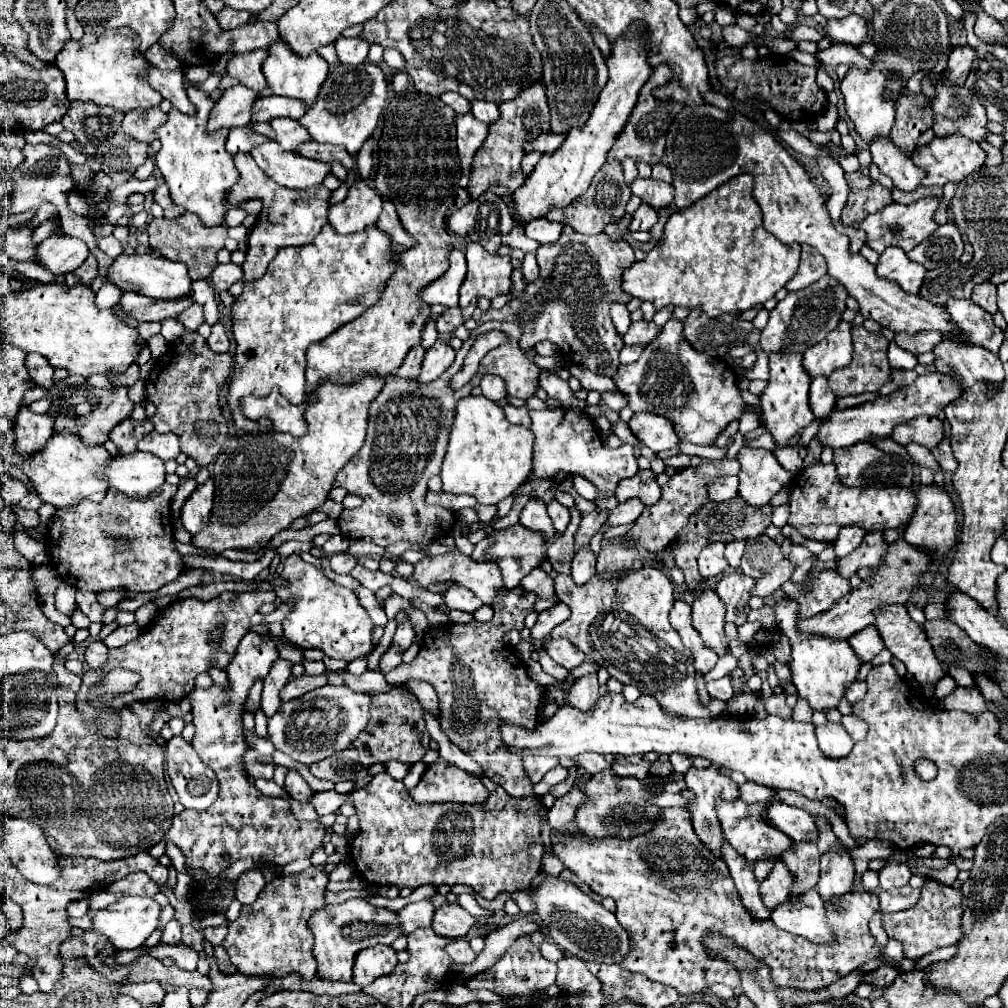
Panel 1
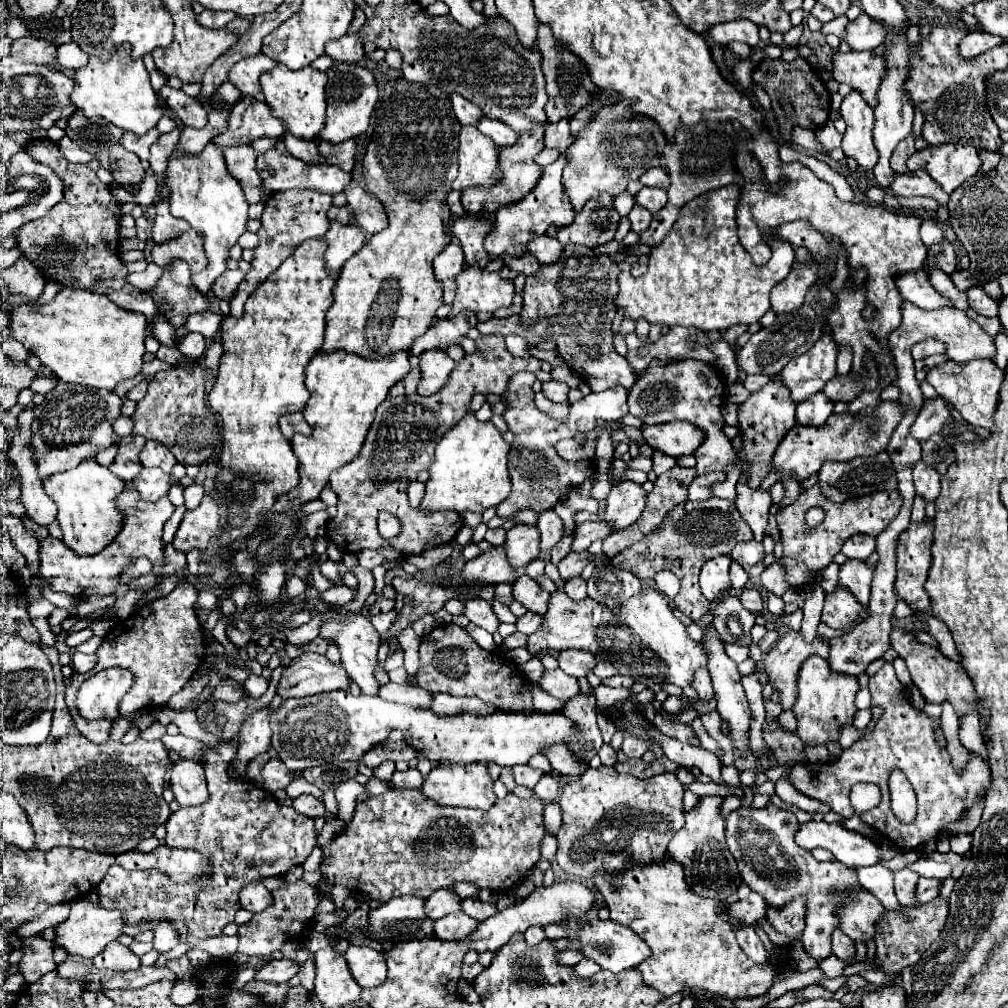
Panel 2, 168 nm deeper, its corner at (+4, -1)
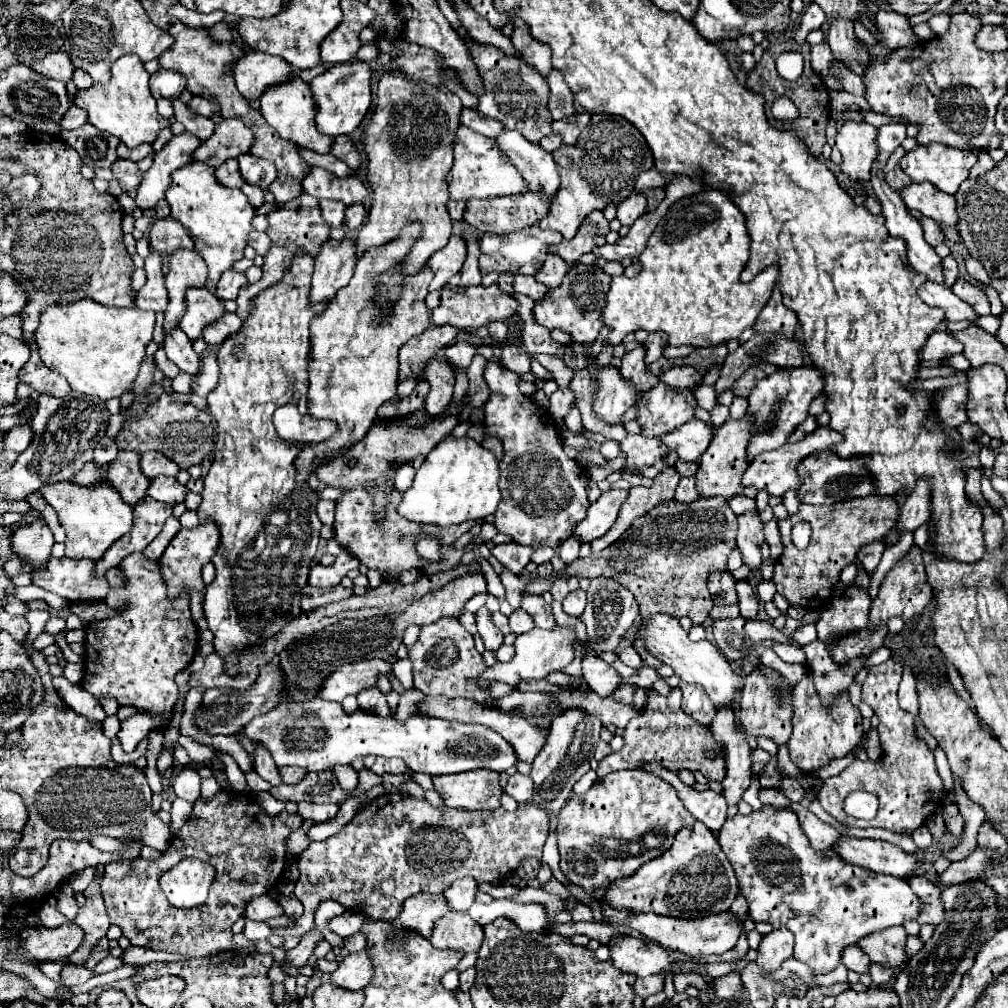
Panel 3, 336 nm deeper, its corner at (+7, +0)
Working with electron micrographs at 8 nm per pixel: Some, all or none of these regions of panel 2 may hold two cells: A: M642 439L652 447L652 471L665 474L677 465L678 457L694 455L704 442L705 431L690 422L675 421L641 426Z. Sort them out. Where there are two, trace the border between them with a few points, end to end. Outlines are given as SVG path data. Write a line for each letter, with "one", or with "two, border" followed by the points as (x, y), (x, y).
A: two, border (653, 448), (660, 449), (664, 453), (677, 458)

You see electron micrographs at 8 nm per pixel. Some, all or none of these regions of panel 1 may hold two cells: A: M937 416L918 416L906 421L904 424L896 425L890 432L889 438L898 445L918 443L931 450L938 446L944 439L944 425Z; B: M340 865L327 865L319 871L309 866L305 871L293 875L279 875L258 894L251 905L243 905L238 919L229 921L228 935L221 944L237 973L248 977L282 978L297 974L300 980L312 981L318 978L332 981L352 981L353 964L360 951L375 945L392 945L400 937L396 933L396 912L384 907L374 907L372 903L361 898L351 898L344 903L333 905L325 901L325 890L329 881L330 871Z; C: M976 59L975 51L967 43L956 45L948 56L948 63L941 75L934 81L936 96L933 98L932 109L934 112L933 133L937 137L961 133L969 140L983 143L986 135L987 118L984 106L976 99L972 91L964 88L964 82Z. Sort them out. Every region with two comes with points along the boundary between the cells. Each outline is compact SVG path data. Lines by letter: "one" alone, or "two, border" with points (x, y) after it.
A: one
B: two, border (326, 903), (315, 909), (306, 922), (306, 928), (313, 936), (311, 950), (319, 977)
C: two, border (938, 79), (949, 87), (963, 86)

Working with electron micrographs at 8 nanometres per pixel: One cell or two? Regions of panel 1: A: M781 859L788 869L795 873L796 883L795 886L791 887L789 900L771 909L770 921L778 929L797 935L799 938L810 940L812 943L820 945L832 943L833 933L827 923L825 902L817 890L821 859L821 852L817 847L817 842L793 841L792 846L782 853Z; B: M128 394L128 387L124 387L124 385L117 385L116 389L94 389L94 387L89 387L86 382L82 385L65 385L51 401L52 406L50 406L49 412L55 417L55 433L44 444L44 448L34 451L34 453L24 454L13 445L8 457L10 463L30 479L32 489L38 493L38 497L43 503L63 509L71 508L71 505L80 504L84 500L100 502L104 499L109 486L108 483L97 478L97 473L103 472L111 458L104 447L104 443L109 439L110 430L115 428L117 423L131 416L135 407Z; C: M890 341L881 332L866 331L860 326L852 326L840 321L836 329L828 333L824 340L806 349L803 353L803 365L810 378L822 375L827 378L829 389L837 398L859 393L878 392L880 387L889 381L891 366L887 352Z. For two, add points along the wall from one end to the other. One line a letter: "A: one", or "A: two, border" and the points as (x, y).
A: two, border (816, 889), (806, 890), (796, 899), (788, 900)
B: two, border (55, 432), (60, 430), (75, 432), (85, 444), (101, 444), (103, 446)
C: two, border (853, 326), (850, 331), (853, 348), (851, 360), (847, 364), (836, 368), (826, 377)

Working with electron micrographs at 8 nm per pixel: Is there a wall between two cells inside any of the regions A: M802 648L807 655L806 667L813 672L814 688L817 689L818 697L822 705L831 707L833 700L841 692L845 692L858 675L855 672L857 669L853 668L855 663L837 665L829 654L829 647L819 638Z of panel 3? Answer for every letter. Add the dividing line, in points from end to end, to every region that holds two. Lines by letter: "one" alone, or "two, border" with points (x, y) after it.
A: one

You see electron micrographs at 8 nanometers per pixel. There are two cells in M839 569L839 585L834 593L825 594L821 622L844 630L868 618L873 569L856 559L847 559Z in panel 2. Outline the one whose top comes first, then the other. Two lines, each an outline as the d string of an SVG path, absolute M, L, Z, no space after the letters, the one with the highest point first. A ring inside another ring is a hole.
M847 559L839 568L839 586L850 591L864 608L869 606L873 569L864 561Z
M837 586L834 593L825 594L821 622L835 630L856 627L868 618L869 611L855 600L853 594L843 586Z

